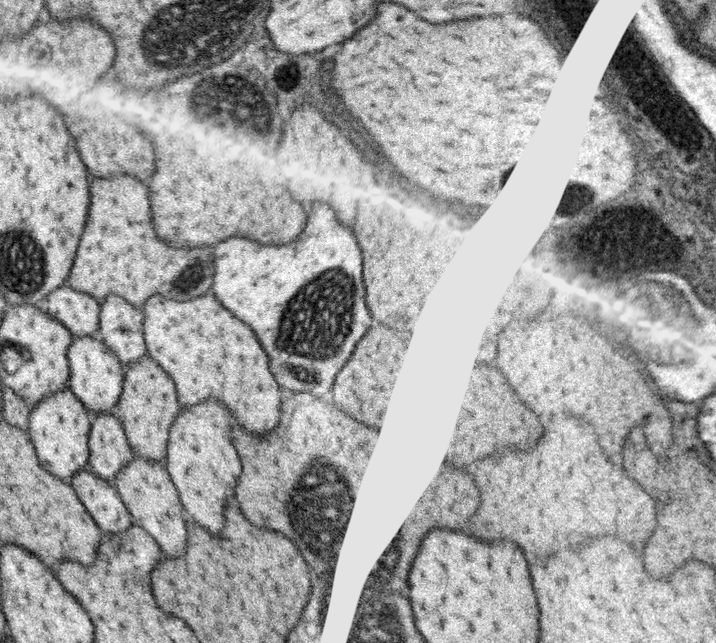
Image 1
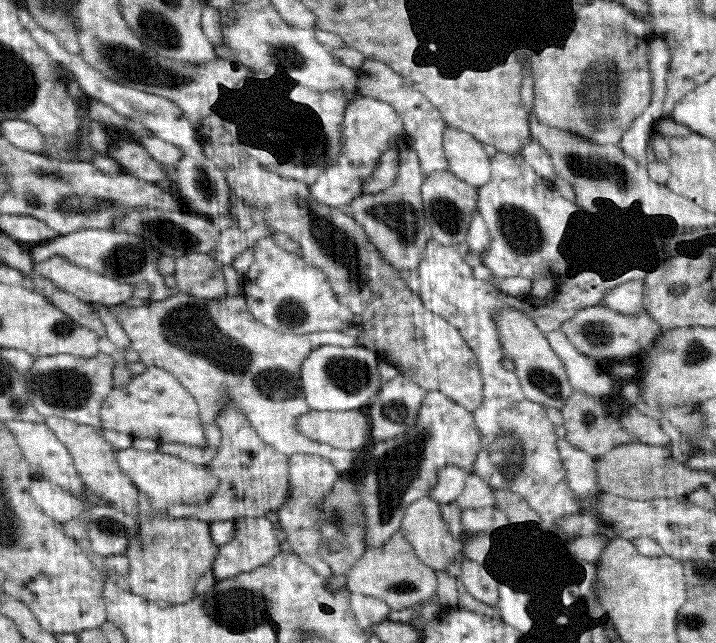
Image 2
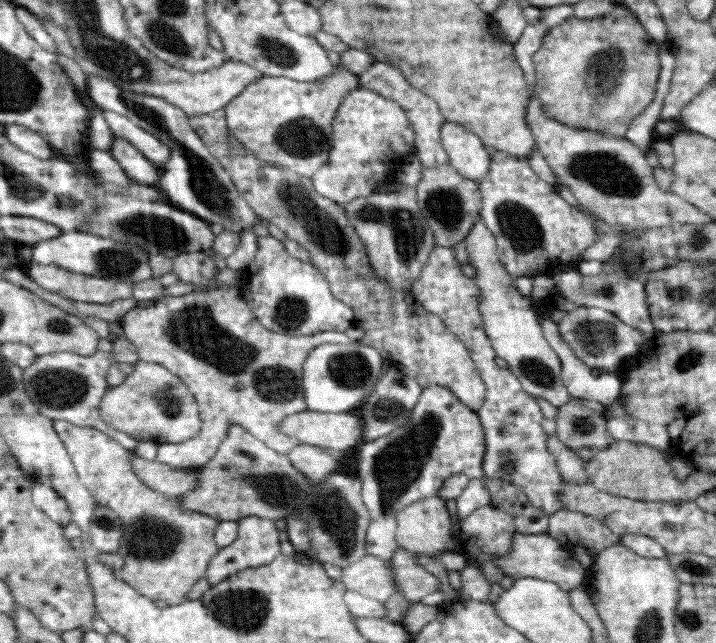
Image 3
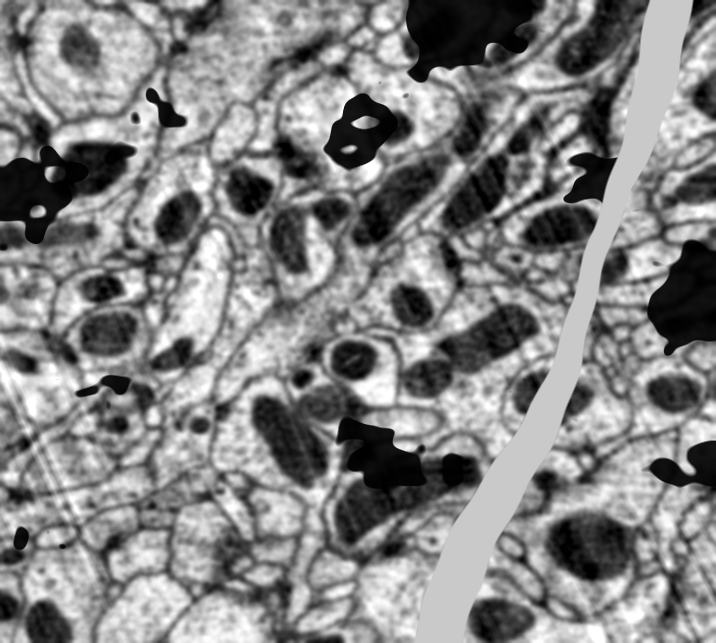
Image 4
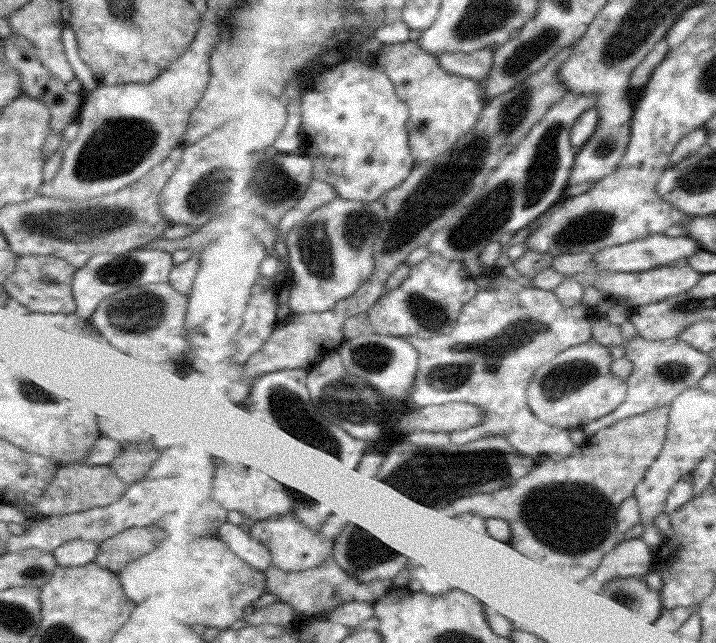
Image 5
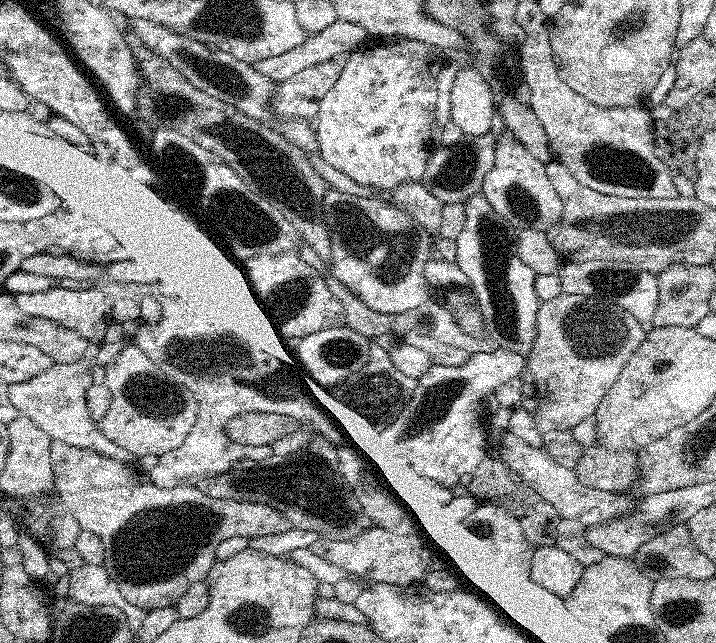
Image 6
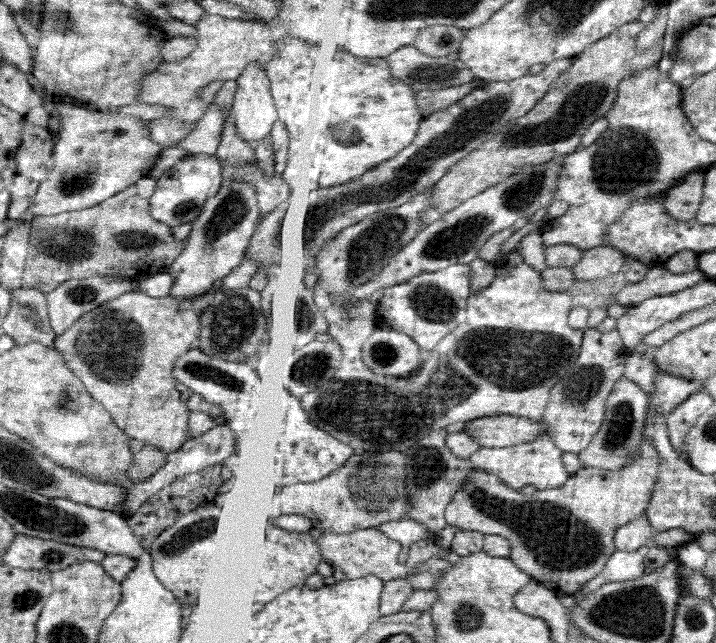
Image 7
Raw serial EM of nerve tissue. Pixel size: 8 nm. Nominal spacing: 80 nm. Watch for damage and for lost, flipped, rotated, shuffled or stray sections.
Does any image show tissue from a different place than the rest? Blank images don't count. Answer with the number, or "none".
1

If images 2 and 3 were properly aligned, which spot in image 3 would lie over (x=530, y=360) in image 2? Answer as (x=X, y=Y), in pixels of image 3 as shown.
(x=530, y=360)

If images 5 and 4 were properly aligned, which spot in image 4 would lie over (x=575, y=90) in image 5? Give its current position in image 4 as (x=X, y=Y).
(x=545, y=94)

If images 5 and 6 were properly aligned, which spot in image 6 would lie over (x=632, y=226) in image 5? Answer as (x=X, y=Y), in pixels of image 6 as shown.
(x=93, y=237)

